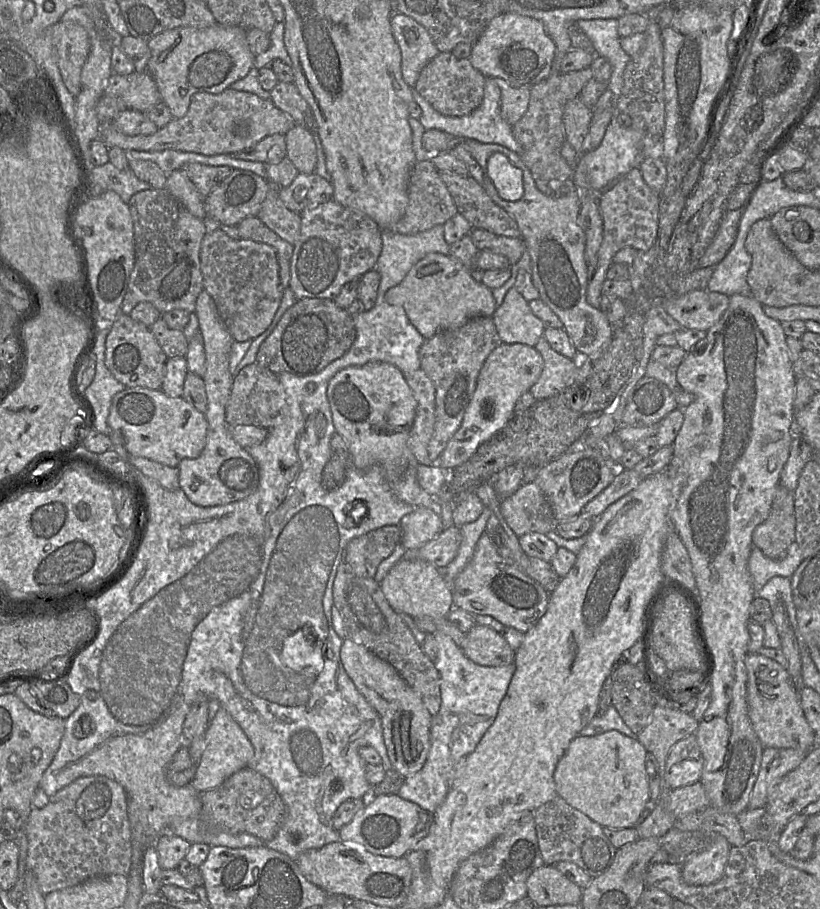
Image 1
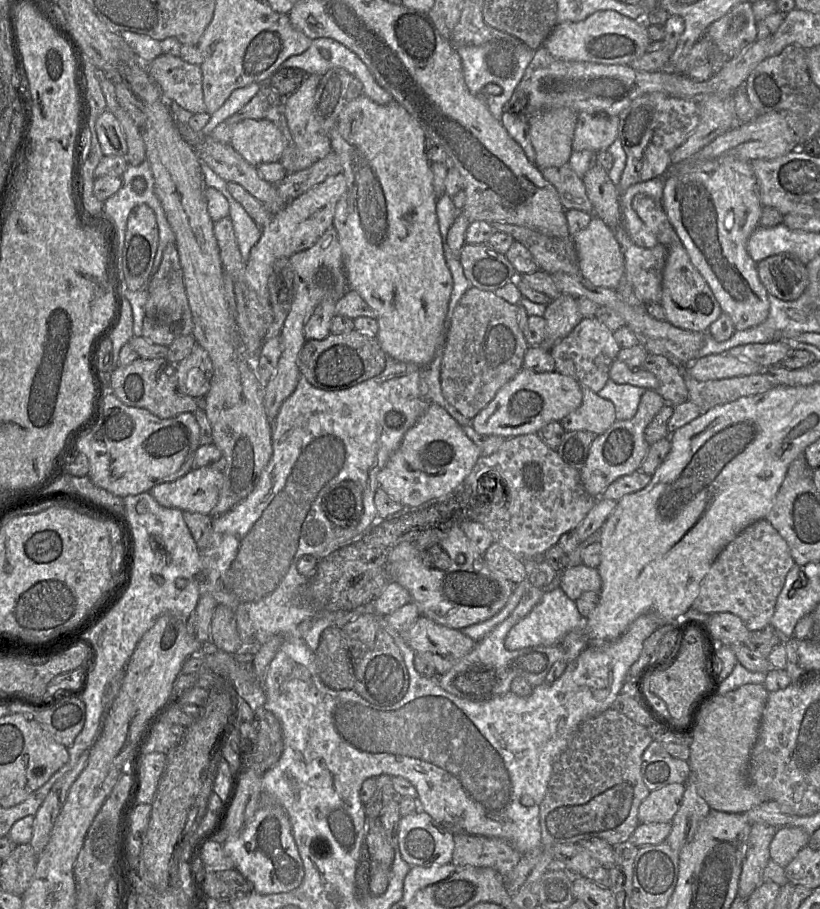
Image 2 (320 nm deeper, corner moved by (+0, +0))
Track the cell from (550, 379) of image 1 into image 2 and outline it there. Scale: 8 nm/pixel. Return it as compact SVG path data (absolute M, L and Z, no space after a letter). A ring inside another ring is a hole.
M580 385L580 389L583 395L581 405L559 423L566 432L588 431L600 435L616 421L614 405L587 386Z

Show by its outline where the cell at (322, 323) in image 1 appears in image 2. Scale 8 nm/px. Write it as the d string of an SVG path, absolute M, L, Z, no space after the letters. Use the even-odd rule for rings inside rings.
M353 330L342 334L330 333L322 340L306 340L298 356L298 366L301 376L314 387L337 391L380 375L386 367L386 357L377 336Z

